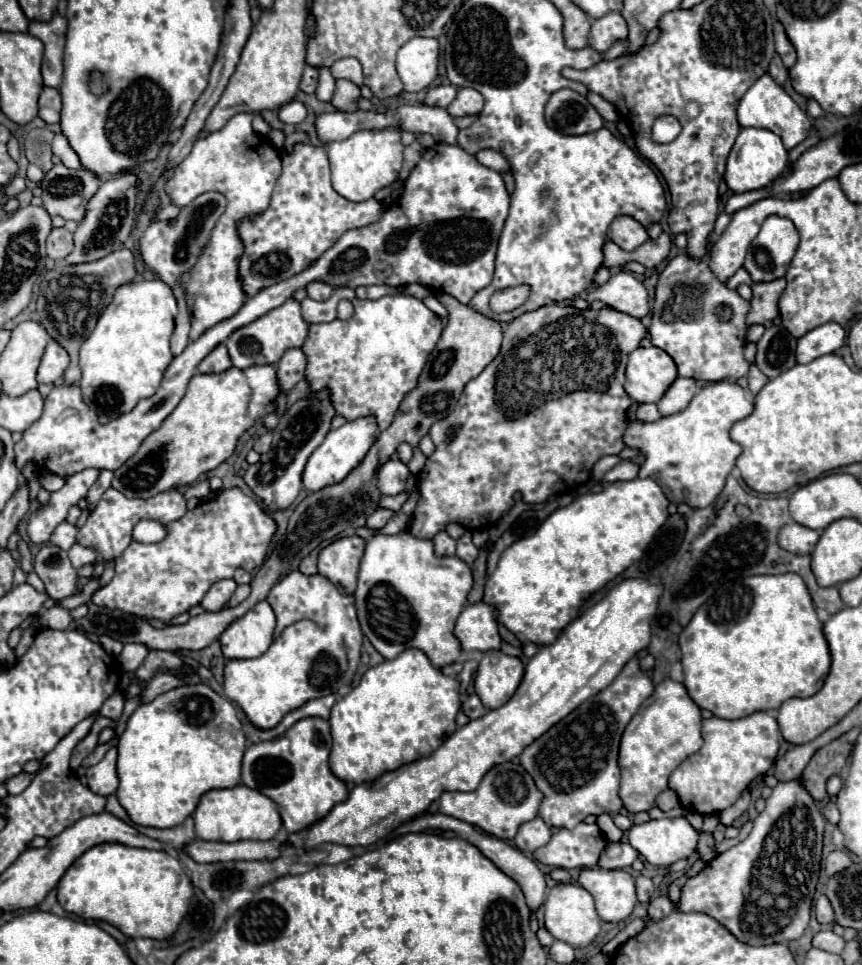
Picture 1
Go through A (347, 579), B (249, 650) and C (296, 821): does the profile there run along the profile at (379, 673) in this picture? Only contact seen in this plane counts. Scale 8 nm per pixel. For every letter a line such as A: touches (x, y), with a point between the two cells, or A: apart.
A: apart
B: apart
C: touches (329, 754)

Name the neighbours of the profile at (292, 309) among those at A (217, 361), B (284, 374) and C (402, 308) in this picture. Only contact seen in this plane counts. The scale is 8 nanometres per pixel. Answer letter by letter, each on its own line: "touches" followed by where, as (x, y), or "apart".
A: touches (228, 354)
B: touches (285, 352)
C: touches (306, 338)

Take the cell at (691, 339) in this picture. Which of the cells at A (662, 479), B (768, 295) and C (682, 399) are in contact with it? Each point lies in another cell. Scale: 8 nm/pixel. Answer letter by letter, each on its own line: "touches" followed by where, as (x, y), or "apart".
A: touches (719, 380)
B: touches (747, 314)
C: touches (691, 378)

